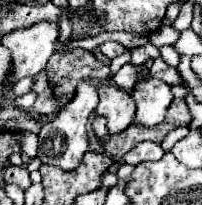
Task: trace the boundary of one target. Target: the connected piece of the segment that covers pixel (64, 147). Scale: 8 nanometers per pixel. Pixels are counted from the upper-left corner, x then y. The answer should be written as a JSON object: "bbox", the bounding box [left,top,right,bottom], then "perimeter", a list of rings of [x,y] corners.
{"bbox":[38,80,98,170],"perimeter":[[[84,80],[78,84],[76,94],[68,104],[64,104],[58,112],[58,116],[52,122],[46,122],[42,132],[40,132],[40,142],[38,142],[38,158],[42,164],[54,164],[64,170],[74,170],[84,152],[88,150],[88,136],[86,136],[86,124],[92,118],[94,110],[98,106],[98,86],[90,80]]]}

